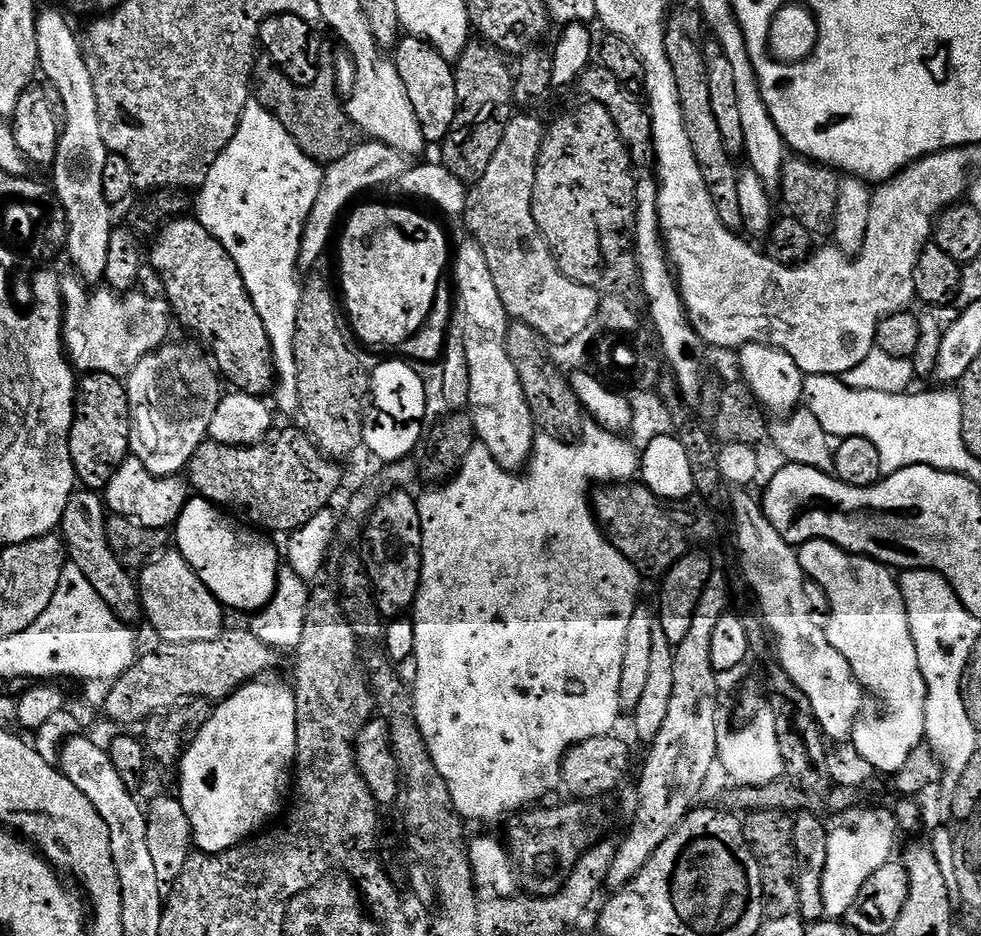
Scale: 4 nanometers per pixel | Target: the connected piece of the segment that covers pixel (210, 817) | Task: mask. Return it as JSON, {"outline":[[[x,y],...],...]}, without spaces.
{"outline":[[[261,678],[244,684],[236,695],[219,701],[213,707],[210,722],[202,726],[198,738],[194,738],[178,765],[178,799],[186,810],[195,847],[201,853],[225,852],[244,843],[253,834],[271,825],[271,820],[284,804],[284,787],[287,784],[289,787],[296,758],[296,693],[289,685],[287,688],[282,681],[272,679]]]}

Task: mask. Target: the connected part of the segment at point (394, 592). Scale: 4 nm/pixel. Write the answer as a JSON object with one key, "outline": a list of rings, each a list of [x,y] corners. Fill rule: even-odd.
{"outline":[[[392,490],[389,496],[385,495],[380,503],[372,511],[372,516],[368,519],[368,527],[364,529],[362,537],[362,559],[368,577],[372,583],[372,590],[376,594],[376,605],[381,617],[400,618],[404,612],[413,607],[416,603],[416,595],[420,589],[420,579],[422,578],[422,522],[420,521],[420,505],[408,493],[408,490]]]}

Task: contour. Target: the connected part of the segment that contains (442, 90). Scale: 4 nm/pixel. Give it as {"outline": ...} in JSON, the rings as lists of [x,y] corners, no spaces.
{"outline":[[[405,35],[396,43],[394,59],[398,78],[402,78],[402,86],[406,86],[410,106],[414,106],[414,118],[418,118],[418,126],[425,141],[429,145],[443,145],[444,139],[456,127],[458,90],[453,61],[442,58],[440,51],[430,42],[409,35]]]}

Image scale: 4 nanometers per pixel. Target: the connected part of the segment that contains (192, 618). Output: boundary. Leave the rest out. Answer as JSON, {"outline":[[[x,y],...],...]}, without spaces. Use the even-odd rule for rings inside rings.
{"outline":[[[164,550],[138,572],[140,606],[154,631],[165,644],[210,642],[225,631],[225,609],[216,595],[200,581],[198,574],[185,562],[179,551]]]}

